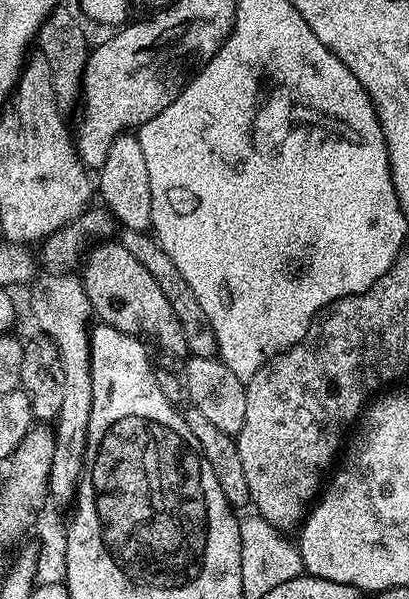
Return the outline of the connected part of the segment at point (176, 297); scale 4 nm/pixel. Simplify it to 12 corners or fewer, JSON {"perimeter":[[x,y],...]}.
{"perimeter":[[155,234],[118,241],[158,281],[188,355],[217,358],[214,329]]}

